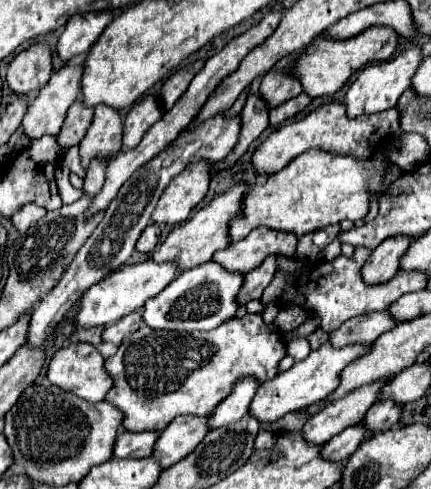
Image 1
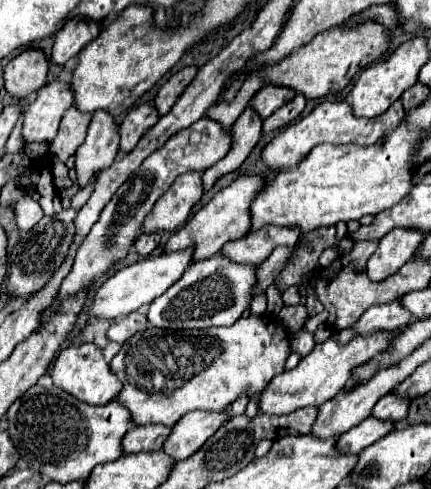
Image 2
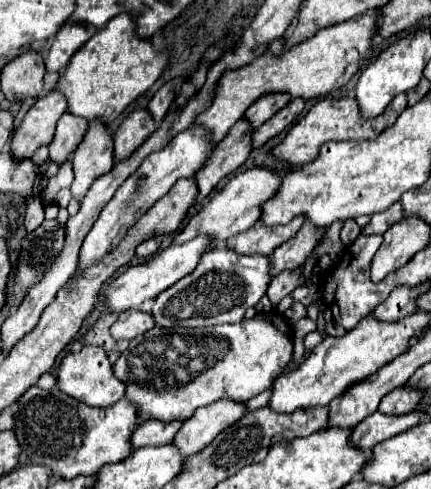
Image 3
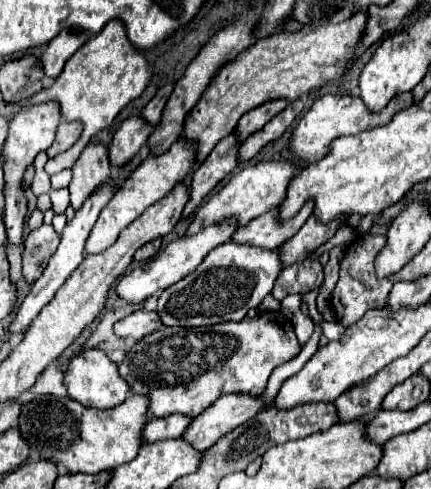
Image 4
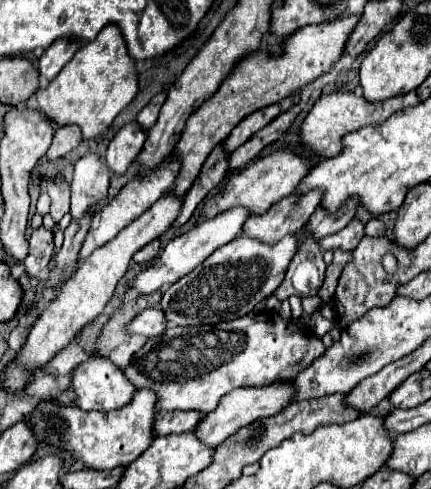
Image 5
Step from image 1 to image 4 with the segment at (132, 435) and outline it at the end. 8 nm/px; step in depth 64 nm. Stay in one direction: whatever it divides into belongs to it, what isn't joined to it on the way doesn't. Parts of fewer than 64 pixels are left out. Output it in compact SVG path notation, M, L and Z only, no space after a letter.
M172 414L172 416L164 416L164 418L152 418L144 432L142 438L144 442L156 442L156 440L164 440L164 438L178 438L186 432L188 422L192 422L192 416L180 416L180 414Z

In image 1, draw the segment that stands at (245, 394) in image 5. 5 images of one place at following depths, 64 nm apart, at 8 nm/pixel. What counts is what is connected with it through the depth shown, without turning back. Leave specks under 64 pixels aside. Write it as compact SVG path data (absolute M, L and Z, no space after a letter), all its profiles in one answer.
M180 416L172 420L170 426L162 430L162 436L158 438L154 446L154 458L164 466L172 466L180 462L184 456L188 456L200 440L210 432L208 418L198 416Z

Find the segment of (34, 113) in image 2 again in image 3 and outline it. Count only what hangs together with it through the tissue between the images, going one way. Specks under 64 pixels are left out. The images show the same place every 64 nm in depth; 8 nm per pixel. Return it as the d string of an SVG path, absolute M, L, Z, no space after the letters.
M56 90L42 96L22 118L12 134L10 154L16 160L28 160L40 146L48 146L56 132L56 122L66 112L66 100Z

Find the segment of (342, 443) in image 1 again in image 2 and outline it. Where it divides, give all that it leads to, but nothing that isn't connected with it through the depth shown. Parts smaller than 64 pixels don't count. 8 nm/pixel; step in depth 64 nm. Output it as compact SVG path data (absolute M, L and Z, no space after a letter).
M368 416L364 422L360 422L358 426L354 426L352 430L344 432L338 440L338 448L340 452L348 452L348 454L360 454L364 448L368 448L370 444L374 444L376 440L384 438L390 430L394 430L398 424L396 422L388 422L388 420L380 420L374 416Z

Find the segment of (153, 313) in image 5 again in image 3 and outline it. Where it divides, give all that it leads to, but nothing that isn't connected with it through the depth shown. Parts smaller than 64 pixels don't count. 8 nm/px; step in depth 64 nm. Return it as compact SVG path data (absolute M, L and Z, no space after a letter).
M130 310L112 324L110 332L116 340L132 340L132 338L148 332L148 328L154 328L154 326L156 326L156 322L152 320L152 314L146 314L140 310Z

